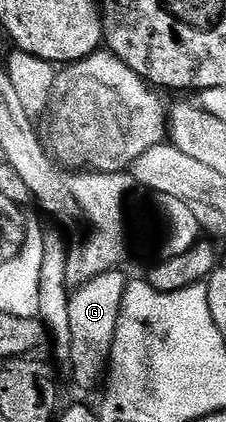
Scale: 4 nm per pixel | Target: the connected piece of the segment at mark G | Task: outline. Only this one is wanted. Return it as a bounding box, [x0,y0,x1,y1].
[69,268,129,388]

